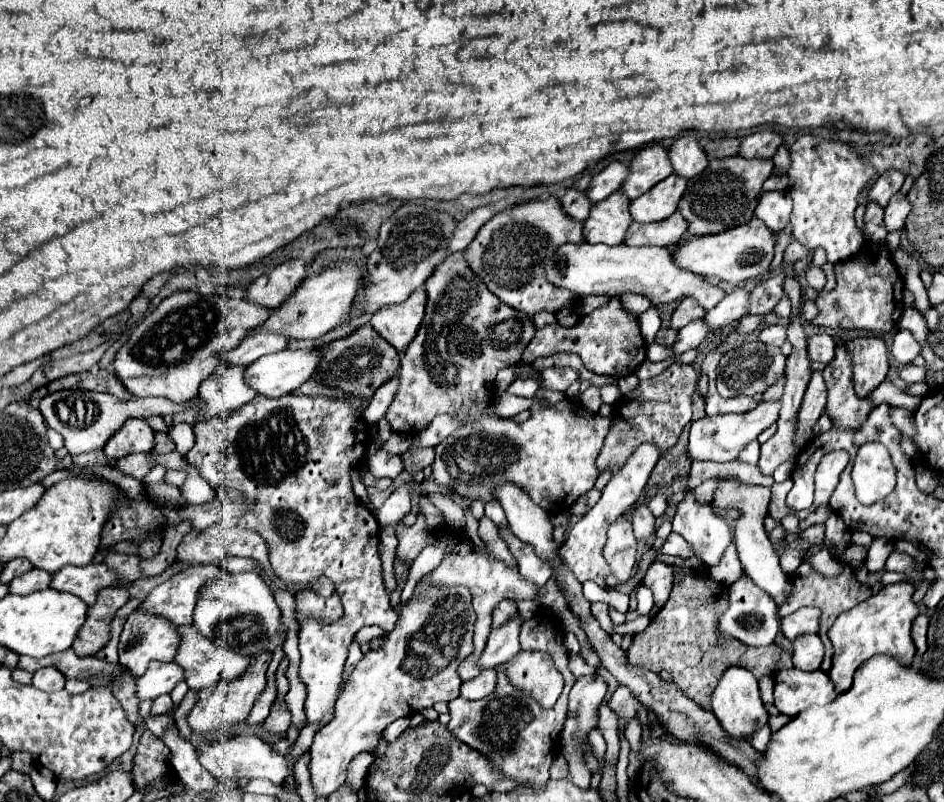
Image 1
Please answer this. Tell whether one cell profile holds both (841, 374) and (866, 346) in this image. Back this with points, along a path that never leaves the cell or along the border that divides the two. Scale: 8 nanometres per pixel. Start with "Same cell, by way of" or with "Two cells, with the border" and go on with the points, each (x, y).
Two cells, with the border (842, 342), (850, 353), (850, 366), (852, 368), (855, 395), (861, 399), (868, 398)

